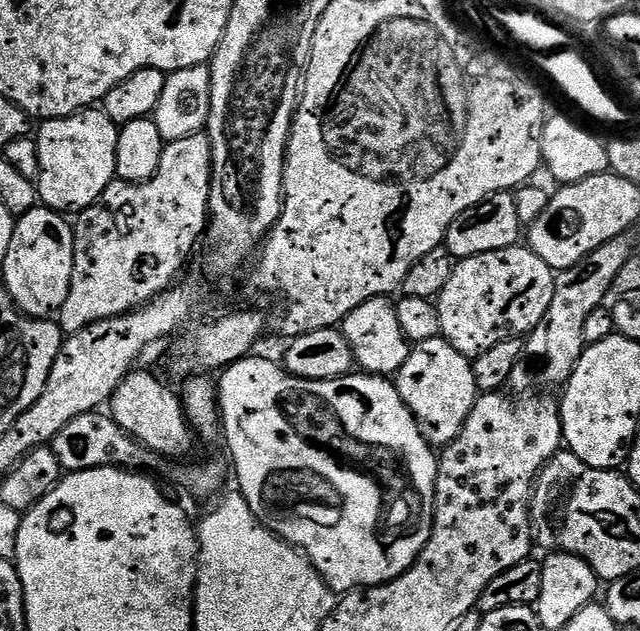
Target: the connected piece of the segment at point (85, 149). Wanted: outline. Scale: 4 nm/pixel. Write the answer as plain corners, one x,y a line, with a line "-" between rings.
90,107
69,117
53,117
50,121
41,121
39,127
41,130
35,133
35,140
39,151
39,175
36,182
40,204
62,215
77,215
81,210
96,205
105,188
117,177
115,155
119,143
119,126
106,115
104,108

